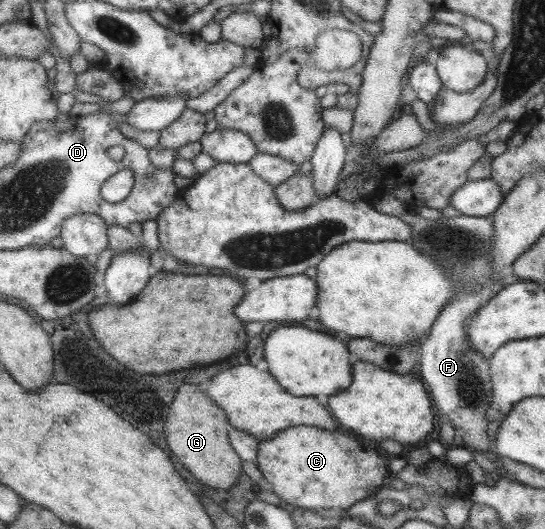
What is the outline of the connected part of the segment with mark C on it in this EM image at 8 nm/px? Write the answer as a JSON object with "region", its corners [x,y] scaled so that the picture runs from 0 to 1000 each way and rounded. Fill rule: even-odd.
{"region":[[[567,805],[523,809],[497,832],[475,836],[472,851],[472,885],[501,919],[501,930],[552,960],[635,964],[655,945],[684,938],[710,900],[706,870],[633,817],[596,817]]]}

